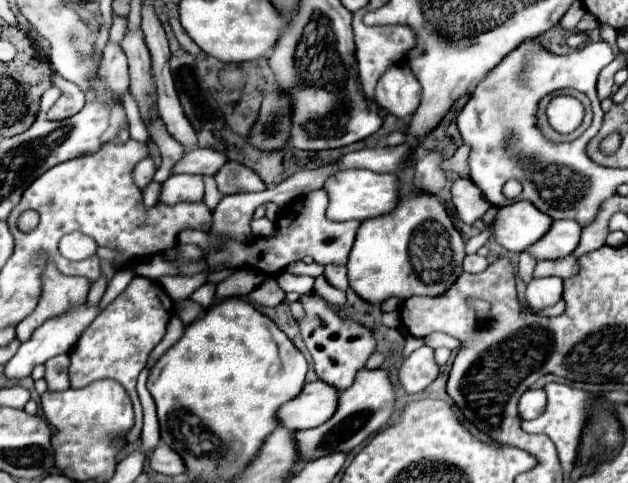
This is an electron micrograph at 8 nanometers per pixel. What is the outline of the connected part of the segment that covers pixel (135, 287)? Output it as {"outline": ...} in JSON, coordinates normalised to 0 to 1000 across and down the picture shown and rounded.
{"outline":[[[212,573],[202,598],[193,611],[186,611],[170,631],[170,640],[161,644],[158,656],[129,689],[126,706],[110,731],[113,801],[135,801],[154,785],[183,785],[202,805],[212,830],[212,847],[215,847],[215,880],[209,892],[199,896],[199,909],[205,917],[221,909],[225,880],[228,880],[225,834],[215,810],[215,793],[218,793],[221,772],[231,760],[231,747],[240,723],[260,702],[263,677],[272,652],[275,652],[275,623],[263,607],[263,598],[250,582],[240,582],[231,573]]]}

